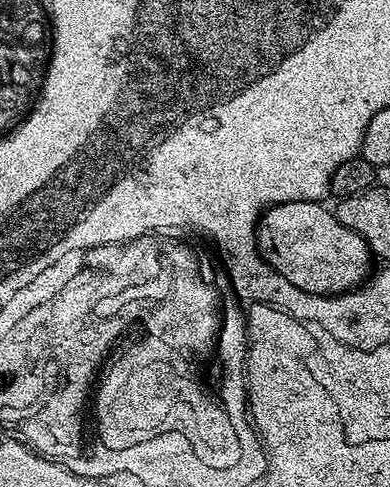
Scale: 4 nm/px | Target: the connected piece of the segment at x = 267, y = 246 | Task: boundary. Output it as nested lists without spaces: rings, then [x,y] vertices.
[[[302,199],[277,203],[268,207],[259,217],[259,226],[255,233],[255,242],[259,244],[259,255],[289,281],[289,285],[297,285],[297,289],[305,289],[310,295],[343,295],[346,291],[354,291],[363,286],[369,278],[373,256],[366,239],[362,239],[353,229],[345,229],[341,221],[337,221],[334,210],[330,206],[322,207],[319,201]]]

